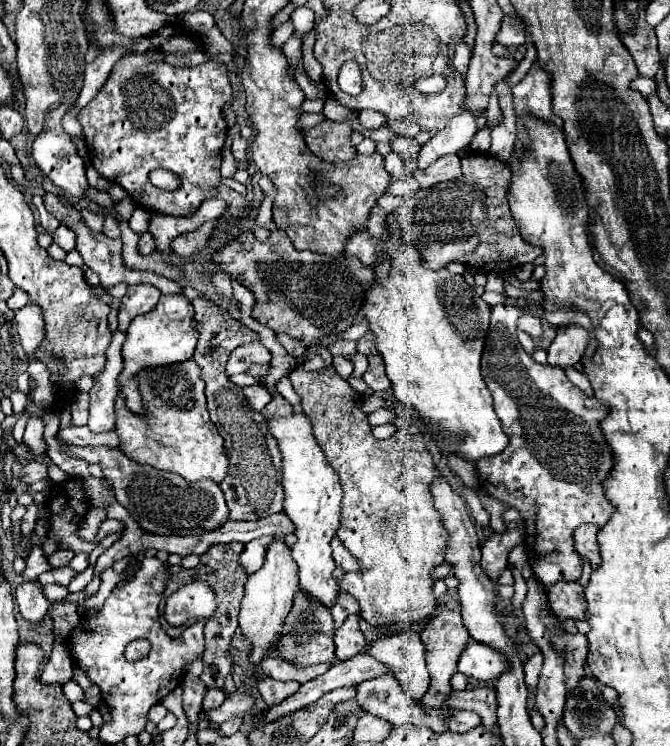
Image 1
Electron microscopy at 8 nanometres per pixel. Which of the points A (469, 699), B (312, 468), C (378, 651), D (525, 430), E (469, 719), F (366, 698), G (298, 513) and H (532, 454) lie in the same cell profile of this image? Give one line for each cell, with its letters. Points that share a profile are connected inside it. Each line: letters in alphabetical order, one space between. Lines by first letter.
A
B G
C
D H
E
F

